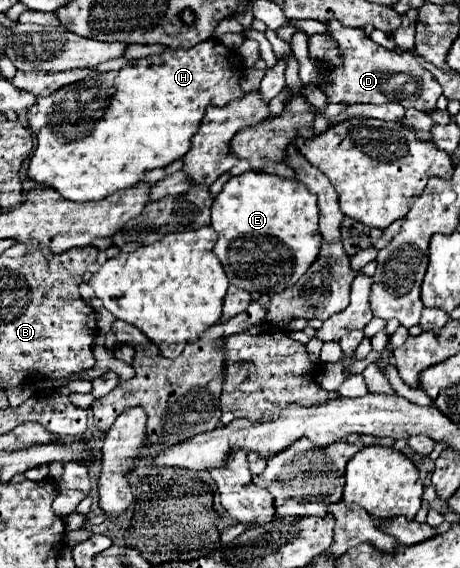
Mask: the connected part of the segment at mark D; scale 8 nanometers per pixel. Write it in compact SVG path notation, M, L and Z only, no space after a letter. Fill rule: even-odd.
M338 21L328 23L328 33L338 41L344 63L332 71L330 87L326 91L328 103L390 103L396 101L404 107L416 107L418 111L432 111L438 97L442 95L442 85L434 81L432 73L424 73L420 57L414 51L394 53L376 45L362 29L350 29Z

